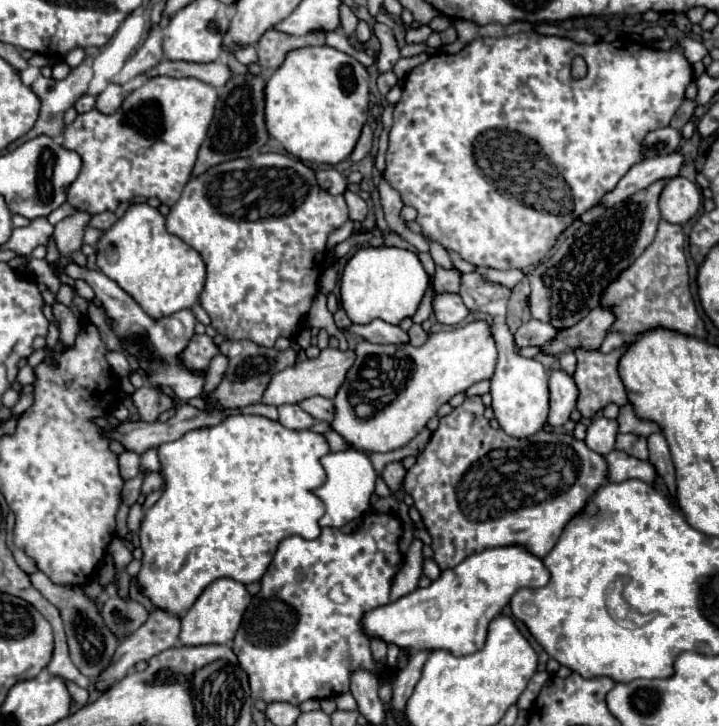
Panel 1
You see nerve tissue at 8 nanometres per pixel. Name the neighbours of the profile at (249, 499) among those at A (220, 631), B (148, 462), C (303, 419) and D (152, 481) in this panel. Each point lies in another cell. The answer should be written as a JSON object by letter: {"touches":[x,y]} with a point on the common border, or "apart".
{"A":{"touches":[210,584]},"B":{"touches":[158,459]},"C":{"touches":[292,429]},"D":{"touches":[163,478]}}

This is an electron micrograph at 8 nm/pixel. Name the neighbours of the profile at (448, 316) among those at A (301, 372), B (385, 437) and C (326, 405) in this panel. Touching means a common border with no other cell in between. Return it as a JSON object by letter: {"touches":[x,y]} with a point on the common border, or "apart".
{"A":"apart","B":{"touches":[454,326]},"C":"apart"}

